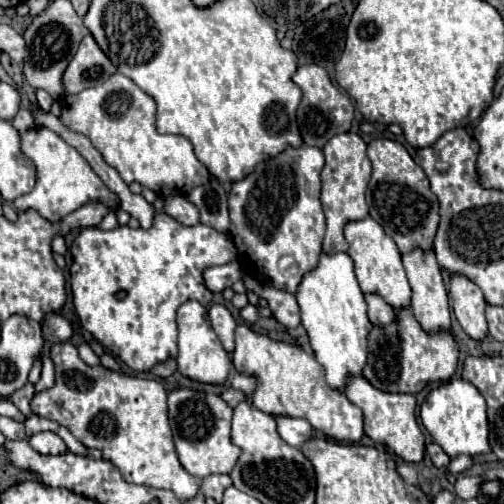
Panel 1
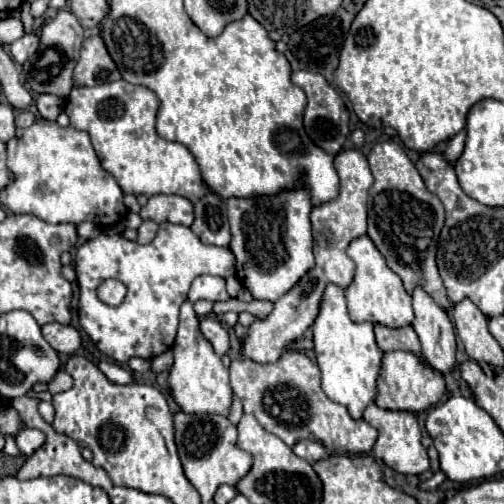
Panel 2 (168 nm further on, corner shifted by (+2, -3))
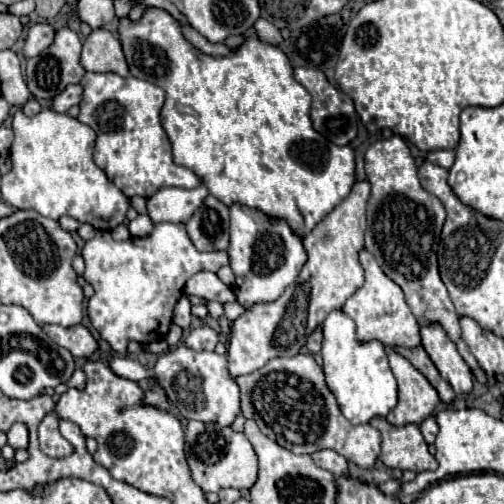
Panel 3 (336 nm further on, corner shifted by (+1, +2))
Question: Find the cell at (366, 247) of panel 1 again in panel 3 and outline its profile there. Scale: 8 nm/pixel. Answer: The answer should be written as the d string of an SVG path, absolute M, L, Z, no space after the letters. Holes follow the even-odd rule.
M366 249L360 251L360 263L366 273L366 283L346 301L342 311L356 323L358 341L380 341L384 347L406 347L414 349L420 345L420 329L418 323L410 311L410 307L404 301L402 289L386 277L386 273L378 267L374 255L370 255Z

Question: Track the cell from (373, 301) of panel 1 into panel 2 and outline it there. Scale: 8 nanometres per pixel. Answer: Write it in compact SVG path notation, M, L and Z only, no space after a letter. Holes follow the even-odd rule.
M375 324L375 338L383 352L389 350L409 350L415 354L421 354L421 344L411 326L401 328L385 328L383 324Z

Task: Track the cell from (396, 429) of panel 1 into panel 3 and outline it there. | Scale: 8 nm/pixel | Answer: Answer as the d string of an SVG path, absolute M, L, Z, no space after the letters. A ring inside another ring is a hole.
M374 417L370 421L382 435L382 455L380 461L390 469L410 469L414 473L434 471L438 467L436 459L430 455L428 445L418 429L418 425L392 427L386 419Z

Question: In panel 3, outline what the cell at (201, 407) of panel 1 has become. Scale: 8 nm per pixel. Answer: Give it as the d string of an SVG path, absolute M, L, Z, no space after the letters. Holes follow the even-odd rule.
M188 421L186 425L186 457L196 485L208 491L220 491L226 487L250 489L258 479L258 459L244 433L236 433L230 427L206 425L200 421Z

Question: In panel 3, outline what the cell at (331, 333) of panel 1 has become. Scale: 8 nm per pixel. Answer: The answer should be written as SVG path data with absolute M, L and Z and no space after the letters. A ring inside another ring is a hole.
M332 311L324 321L324 373L328 389L336 395L342 415L352 423L368 423L374 417L386 417L398 403L396 379L390 371L384 345L380 341L358 343L354 321L342 311Z

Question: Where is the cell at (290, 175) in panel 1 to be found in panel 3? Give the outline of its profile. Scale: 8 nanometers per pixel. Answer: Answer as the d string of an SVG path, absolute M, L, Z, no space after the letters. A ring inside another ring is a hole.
M244 205L230 207L230 247L228 247L230 267L236 275L232 287L236 303L242 307L252 307L256 303L276 301L288 285L294 283L300 269L306 263L306 251L302 239L290 229L286 221L272 219L256 209Z

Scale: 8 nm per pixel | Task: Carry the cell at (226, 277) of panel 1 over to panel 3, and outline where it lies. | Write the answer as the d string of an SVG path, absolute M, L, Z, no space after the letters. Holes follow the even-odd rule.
M200 271L196 273L194 277L190 277L186 281L186 287L184 291L188 295L196 295L196 297L202 297L204 301L212 299L212 301L220 301L220 303L228 303L228 301L234 301L234 293L228 285L224 285L216 273L210 273L210 271Z

